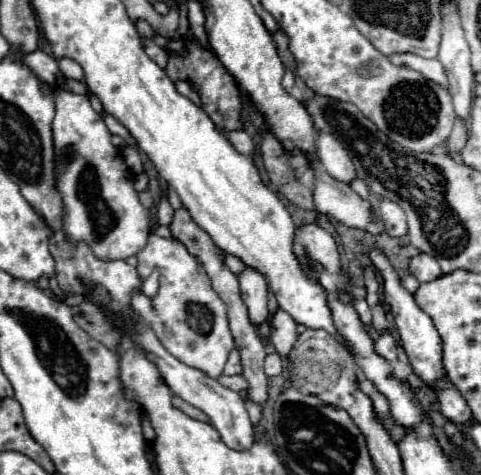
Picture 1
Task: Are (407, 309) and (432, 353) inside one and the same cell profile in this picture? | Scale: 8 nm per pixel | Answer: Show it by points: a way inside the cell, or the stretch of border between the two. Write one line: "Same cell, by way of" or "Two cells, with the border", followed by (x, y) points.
Same cell, by way of (416, 329), (429, 346)

